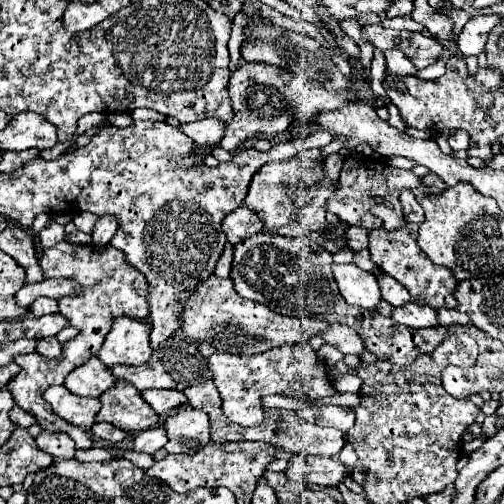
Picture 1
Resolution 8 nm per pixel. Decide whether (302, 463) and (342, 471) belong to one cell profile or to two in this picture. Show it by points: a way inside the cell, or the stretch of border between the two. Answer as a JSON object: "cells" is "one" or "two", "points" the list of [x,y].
{"cells":"one","points":[[305,469],[340,469]]}

